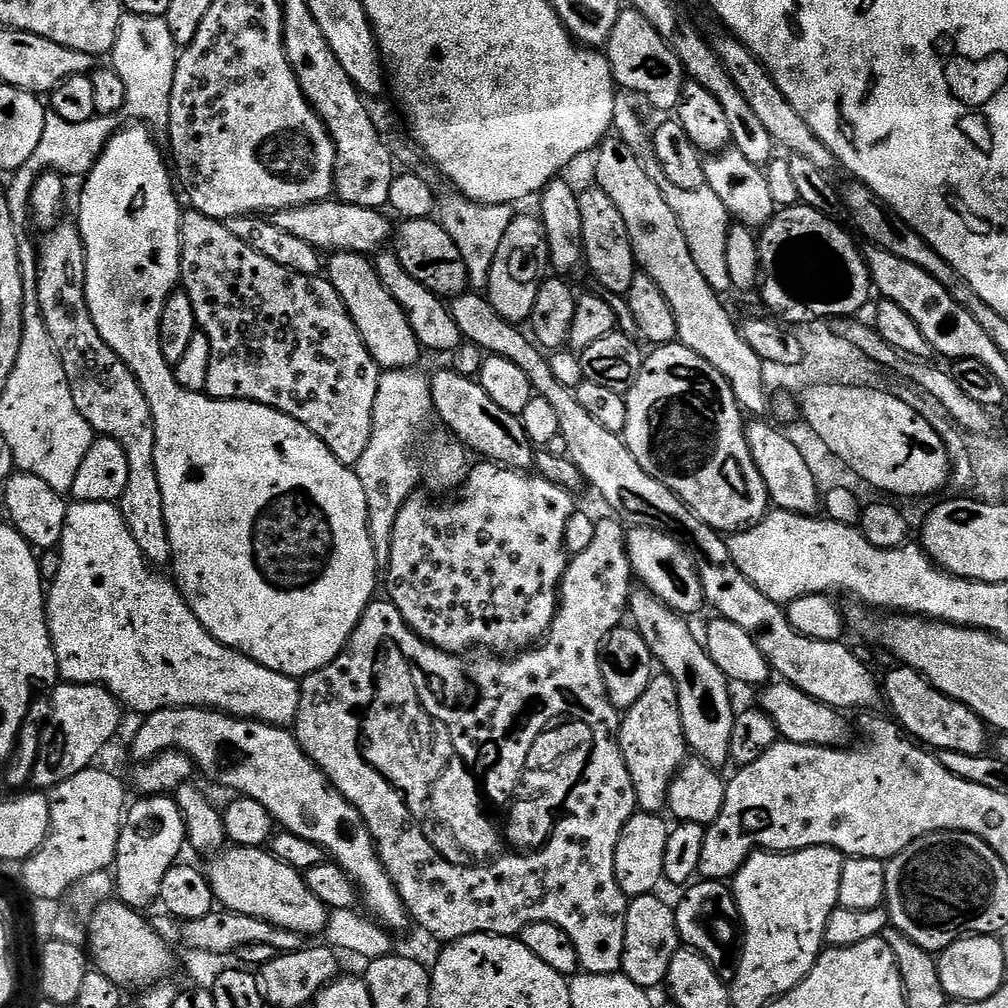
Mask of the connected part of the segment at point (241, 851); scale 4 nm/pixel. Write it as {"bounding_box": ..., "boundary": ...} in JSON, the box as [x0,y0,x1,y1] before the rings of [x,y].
{"bounding_box":[206,846,330,938],"boundary":[[[232,846],[213,855],[207,864],[206,875],[212,895],[221,909],[265,920],[276,928],[294,930],[305,938],[311,938],[327,926],[330,909],[314,898],[314,890],[310,890],[297,868],[278,862],[271,851]]]}

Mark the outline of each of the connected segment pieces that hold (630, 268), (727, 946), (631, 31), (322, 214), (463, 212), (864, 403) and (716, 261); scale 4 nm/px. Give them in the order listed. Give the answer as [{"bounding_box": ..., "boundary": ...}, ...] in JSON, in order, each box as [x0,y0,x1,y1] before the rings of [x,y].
[{"bounding_box":[578,187,638,297],"boundary":[[[591,187],[579,193],[578,210],[582,210],[582,238],[584,239],[584,258],[586,268],[604,287],[605,293],[627,297],[634,278],[638,275],[636,252],[632,249],[630,234],[626,234],[626,222],[618,214],[618,206],[598,187]]]},{"bounding_box":[675,880,742,973],"boundary":[[[700,880],[693,883],[688,890],[680,904],[675,905],[681,941],[693,952],[702,954],[702,958],[706,958],[706,962],[710,962],[716,972],[735,973],[736,964],[740,961],[742,925],[731,887],[718,880]]]},{"bounding_box":[606,10,686,114],"boundary":[[[631,10],[621,11],[609,35],[606,55],[612,67],[612,77],[621,89],[629,88],[624,90],[637,92],[650,107],[664,112],[660,114],[668,114],[675,109],[686,83],[684,68],[674,50],[670,50],[670,46],[658,38],[658,30],[654,30],[654,26],[650,26],[642,14]]]},{"bounding_box":[270,198,394,254],"boundary":[[[329,198],[301,208],[277,208],[271,213],[270,219],[274,226],[278,226],[278,230],[286,230],[286,234],[291,234],[293,238],[302,238],[302,242],[306,242],[311,248],[323,250],[325,253],[372,254],[383,249],[387,245],[384,243],[387,240],[389,243],[394,232],[394,224],[391,224],[384,214],[383,211],[374,208],[350,206],[343,204],[341,200]]]},{"bounding_box":[438,190,518,290],"boundary":[[[455,190],[442,196],[438,202],[438,222],[453,239],[462,260],[466,264],[469,285],[476,290],[487,287],[490,266],[493,264],[499,243],[505,237],[510,222],[518,215],[513,204],[478,204],[466,199]]]},{"bounding_box":[798,385,950,496],"boundary":[[[812,385],[803,389],[798,400],[802,420],[822,438],[826,448],[837,460],[845,463],[868,488],[889,492],[892,496],[932,496],[950,480],[946,446],[926,418],[900,401],[891,391],[883,392],[877,386]]]},{"bounding_box":[612,94,732,294],"boundary":[[[624,94],[617,95],[614,106],[614,122],[612,127],[615,135],[636,157],[646,170],[646,178],[658,186],[662,198],[666,198],[666,206],[674,210],[674,218],[678,218],[678,226],[682,226],[682,234],[686,234],[686,242],[690,246],[690,254],[694,254],[694,262],[698,262],[698,270],[702,270],[702,278],[710,282],[710,286],[718,293],[724,294],[732,288],[730,282],[730,270],[726,270],[726,238],[730,227],[730,217],[726,206],[722,206],[722,201],[718,199],[718,194],[708,187],[698,190],[681,190],[674,186],[666,174],[662,174],[662,166],[658,166],[658,158],[654,154],[654,146],[650,135],[650,128],[640,121],[640,116],[636,113],[636,108],[627,100],[629,97]]]}]

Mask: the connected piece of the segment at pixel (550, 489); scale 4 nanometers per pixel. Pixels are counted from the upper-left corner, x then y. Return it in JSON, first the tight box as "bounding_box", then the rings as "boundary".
{"bounding_box":[386,462,578,654],"boundary":[[[480,462],[473,467],[458,489],[460,497],[457,500],[444,500],[439,504],[428,496],[423,496],[423,491],[417,490],[408,497],[408,501],[398,510],[398,518],[394,522],[394,534],[390,542],[390,558],[386,565],[388,571],[387,599],[398,606],[398,614],[418,634],[436,648],[444,652],[468,654],[473,650],[487,650],[492,654],[516,654],[521,650],[527,650],[537,642],[545,639],[546,633],[552,627],[552,620],[556,617],[556,610],[560,598],[560,583],[564,577],[564,571],[568,568],[570,553],[564,547],[564,535],[566,534],[566,522],[576,515],[578,505],[577,497],[566,491],[562,486],[556,486],[544,476],[529,474],[524,470],[506,468],[495,462]]]}

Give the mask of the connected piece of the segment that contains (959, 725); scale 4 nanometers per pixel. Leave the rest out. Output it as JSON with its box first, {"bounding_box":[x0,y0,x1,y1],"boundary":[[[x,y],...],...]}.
{"bounding_box":[882,666,990,756],"boundary":[[[896,666],[888,677],[883,677],[882,696],[886,704],[892,707],[891,715],[895,723],[913,741],[932,750],[954,750],[958,754],[971,756],[979,756],[987,749],[984,747],[988,744],[990,729],[984,719],[962,702],[942,694],[914,669]]]}

